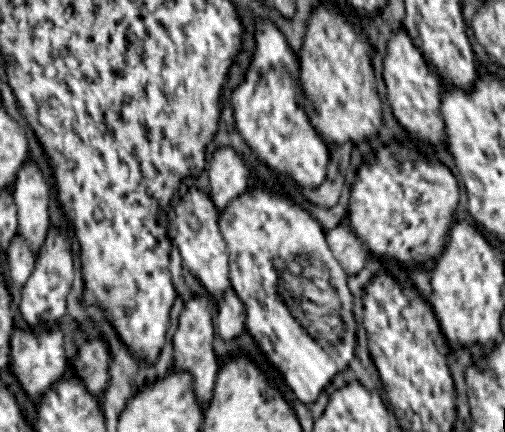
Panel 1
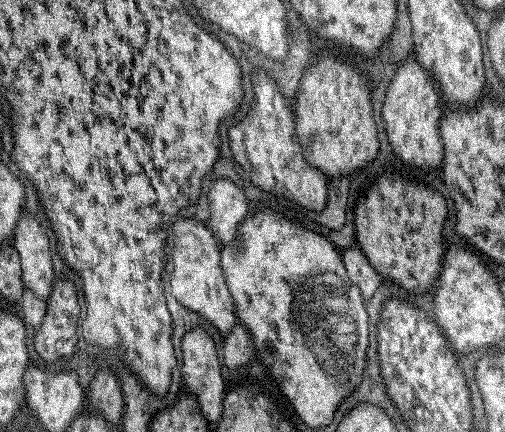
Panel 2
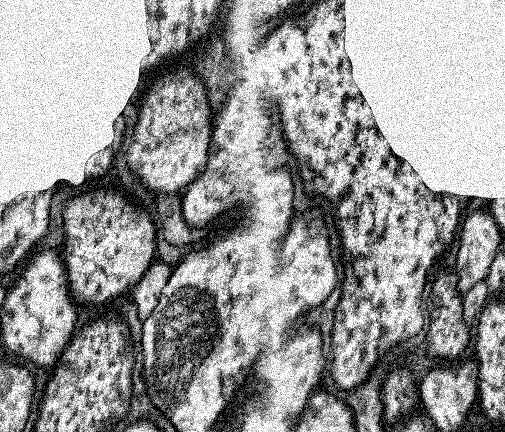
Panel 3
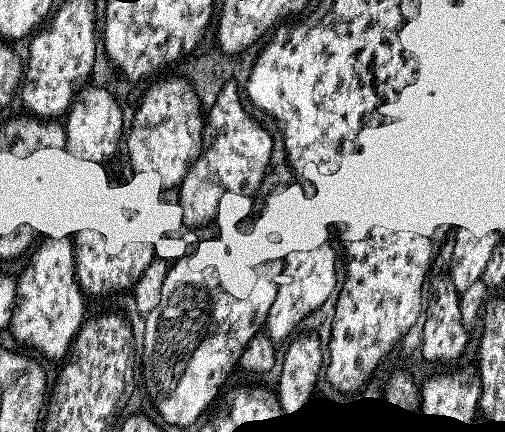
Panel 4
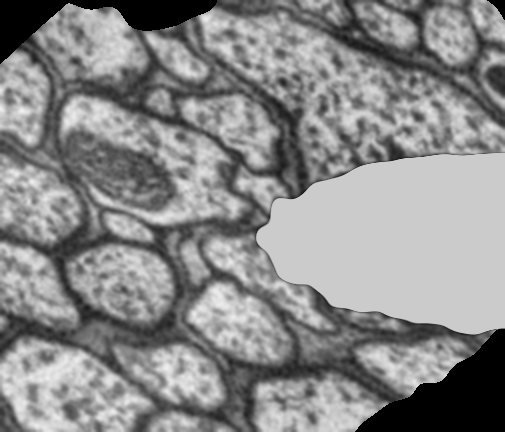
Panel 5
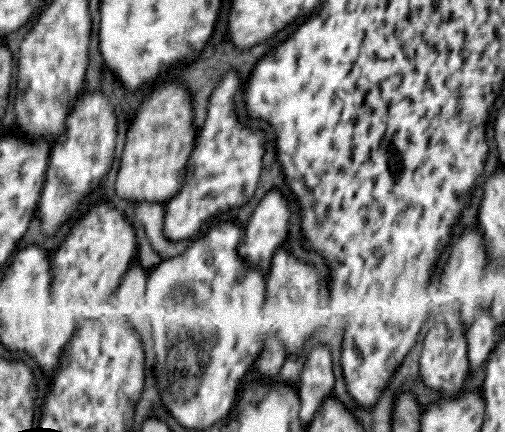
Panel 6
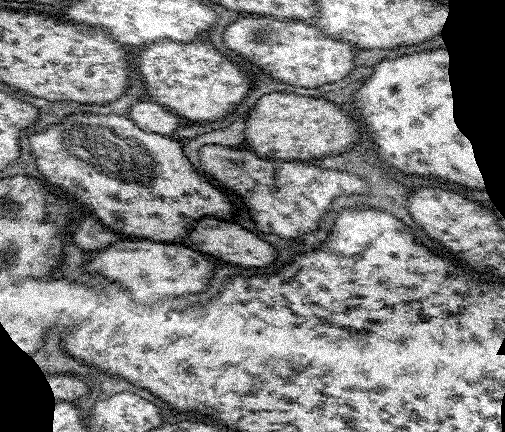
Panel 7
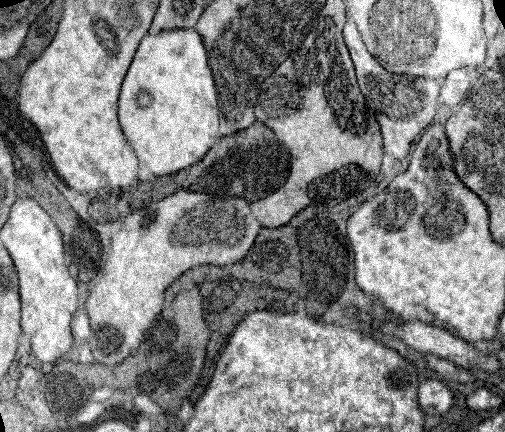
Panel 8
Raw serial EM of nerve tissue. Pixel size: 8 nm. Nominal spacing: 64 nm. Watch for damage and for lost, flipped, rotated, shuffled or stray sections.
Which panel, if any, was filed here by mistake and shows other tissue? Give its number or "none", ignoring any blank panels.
8

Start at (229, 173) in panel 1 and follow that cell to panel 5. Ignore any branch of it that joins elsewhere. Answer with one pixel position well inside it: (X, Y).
(268, 190)

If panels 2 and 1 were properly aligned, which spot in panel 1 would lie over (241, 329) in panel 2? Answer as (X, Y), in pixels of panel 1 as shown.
(235, 305)

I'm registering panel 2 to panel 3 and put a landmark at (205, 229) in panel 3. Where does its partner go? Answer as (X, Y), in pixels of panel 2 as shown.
(306, 217)

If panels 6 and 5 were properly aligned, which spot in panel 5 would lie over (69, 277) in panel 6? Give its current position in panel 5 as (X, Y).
(87, 277)

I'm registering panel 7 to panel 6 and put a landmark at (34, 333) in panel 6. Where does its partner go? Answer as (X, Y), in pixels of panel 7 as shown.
(113, 2)

